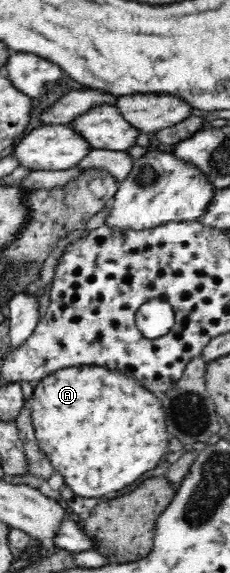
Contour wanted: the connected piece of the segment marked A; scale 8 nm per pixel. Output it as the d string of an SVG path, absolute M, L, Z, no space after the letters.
M81 365L70 366L52 372L43 378L43 380L38 381L38 385L35 387L31 398L31 418L35 434L37 434L36 439L37 442L39 442L41 450L43 450L43 452L47 454L47 458L51 460L53 468L63 476L65 484L67 484L69 488L72 488L77 496L82 496L83 498L99 498L99 496L101 496L103 499L104 494L123 490L125 486L137 482L145 472L157 468L157 464L161 462L163 454L168 450L169 432L167 432L167 426L165 426L165 411L163 410L161 396L151 392L147 387L144 387L135 377L127 376L117 369L108 369L104 366Z

